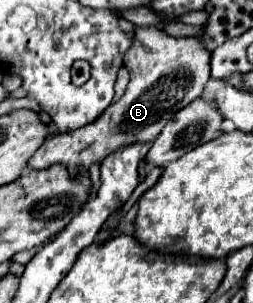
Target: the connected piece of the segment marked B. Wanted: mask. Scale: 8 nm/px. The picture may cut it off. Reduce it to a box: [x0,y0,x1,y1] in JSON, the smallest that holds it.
[29,27,211,177]

